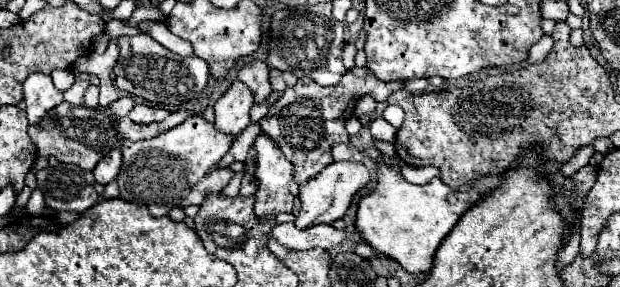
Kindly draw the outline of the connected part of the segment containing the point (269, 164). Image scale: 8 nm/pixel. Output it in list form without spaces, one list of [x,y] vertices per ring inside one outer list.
[[[260,134],[254,142],[256,148],[262,148],[262,154],[256,156],[256,204],[254,214],[258,220],[274,218],[280,212],[292,212],[292,194],[288,190],[288,180],[292,178],[292,164],[284,158],[284,154],[274,146],[272,138]]]

